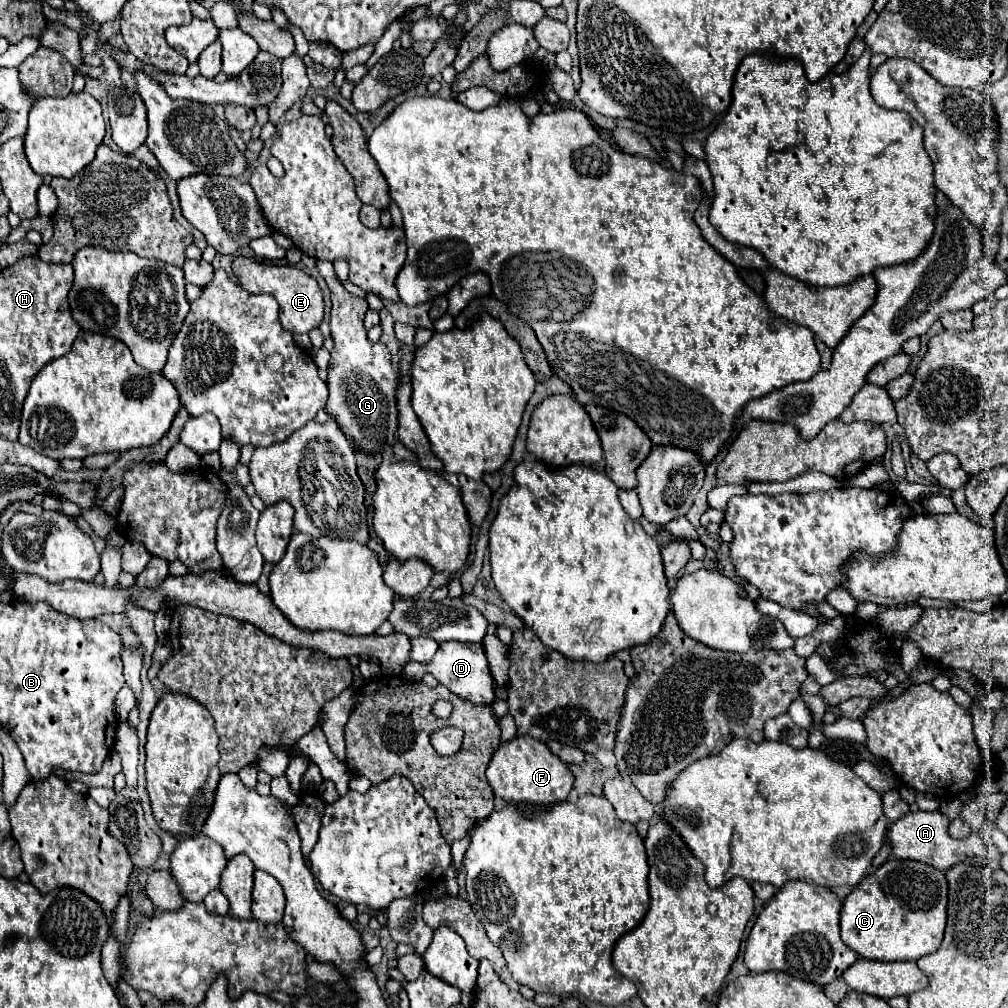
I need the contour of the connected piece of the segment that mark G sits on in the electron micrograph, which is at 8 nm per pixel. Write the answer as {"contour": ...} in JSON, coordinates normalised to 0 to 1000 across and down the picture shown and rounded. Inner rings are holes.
{"contour":[[[317,258],[315,270],[321,274],[327,286],[327,329],[331,337],[331,345],[327,349],[325,361],[325,399],[323,409],[331,415],[337,429],[347,435],[347,438],[361,450],[373,452],[379,448],[379,442],[389,442],[393,438],[395,427],[395,403],[393,403],[393,387],[397,383],[397,367],[389,361],[389,351],[377,339],[367,339],[365,329],[359,321],[361,310],[365,302],[361,296],[349,294],[339,280],[335,278],[329,260]]]}

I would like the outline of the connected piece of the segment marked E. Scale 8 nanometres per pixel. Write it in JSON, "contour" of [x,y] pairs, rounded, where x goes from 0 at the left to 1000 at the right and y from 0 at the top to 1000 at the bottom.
{"contour":[[[236,254],[230,260],[230,270],[238,278],[238,284],[244,286],[250,292],[268,292],[278,302],[278,321],[282,327],[290,331],[304,331],[310,325],[313,325],[319,319],[321,313],[321,298],[319,290],[315,286],[315,280],[306,274],[304,270],[292,266],[292,264],[274,264],[274,262],[262,262],[254,260],[252,256]]]}

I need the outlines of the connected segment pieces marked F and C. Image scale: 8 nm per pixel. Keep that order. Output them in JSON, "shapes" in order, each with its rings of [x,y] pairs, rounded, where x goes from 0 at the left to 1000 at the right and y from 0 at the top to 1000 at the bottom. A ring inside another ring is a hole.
{"shapes":[[[[512,730],[490,746],[486,760],[482,764],[484,778],[490,784],[490,790],[498,792],[504,798],[550,798],[550,796],[560,796],[567,784],[569,770],[565,762],[550,750],[544,740],[536,734],[530,734],[526,730]]],[[[881,853],[839,889],[833,905],[835,933],[859,952],[911,952],[925,946],[935,937],[938,887],[940,877],[933,863],[905,853]]]]}

